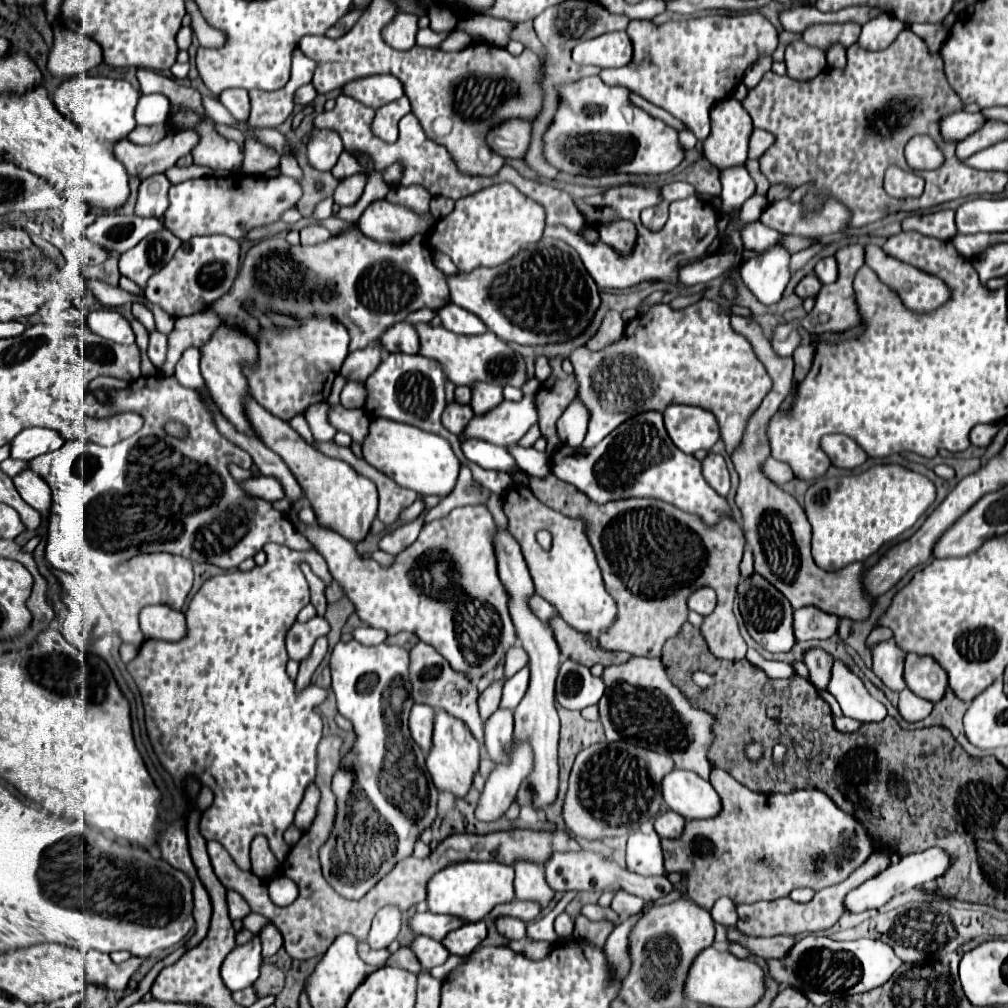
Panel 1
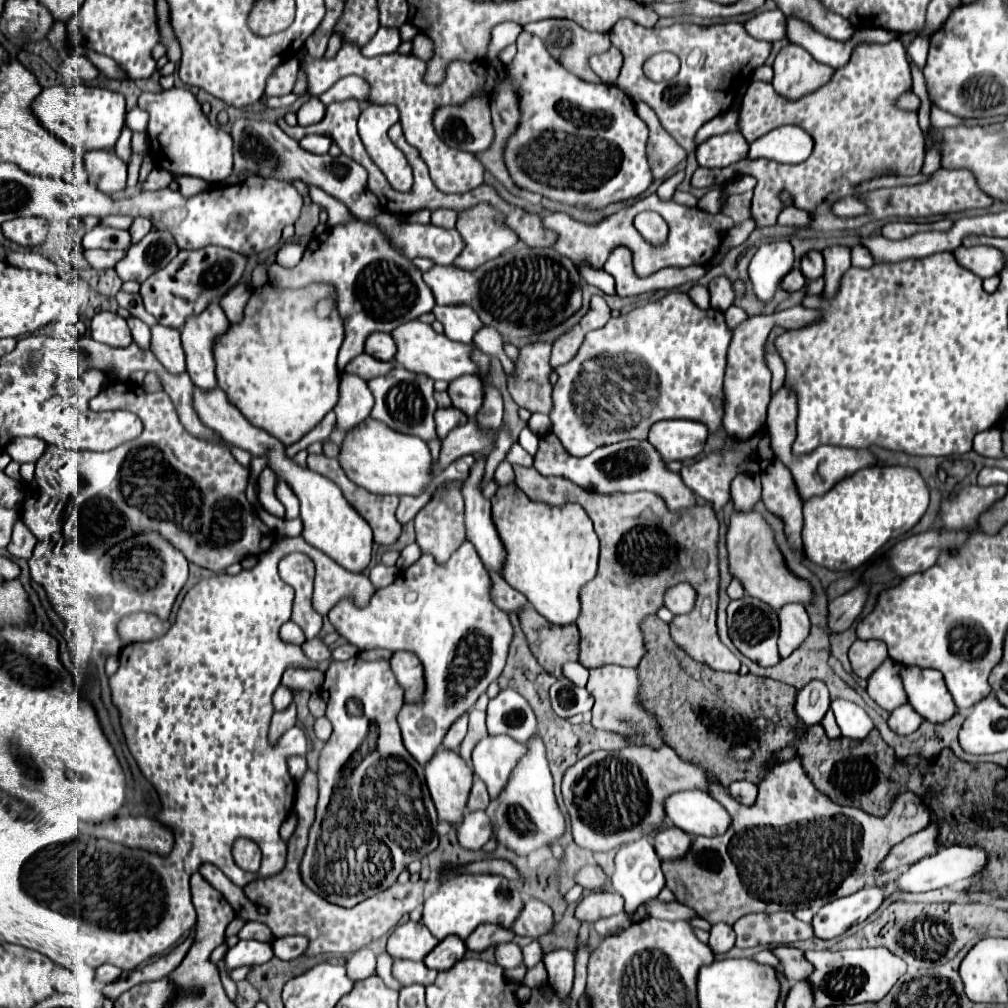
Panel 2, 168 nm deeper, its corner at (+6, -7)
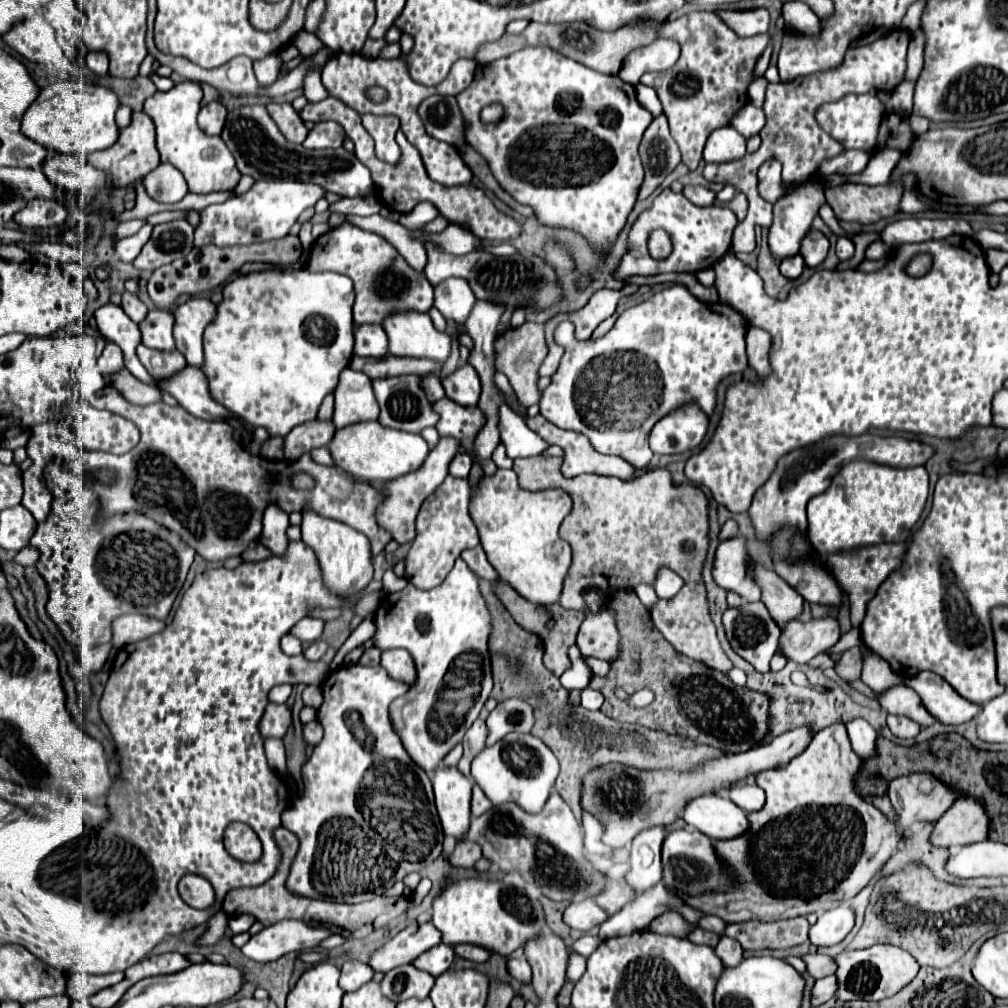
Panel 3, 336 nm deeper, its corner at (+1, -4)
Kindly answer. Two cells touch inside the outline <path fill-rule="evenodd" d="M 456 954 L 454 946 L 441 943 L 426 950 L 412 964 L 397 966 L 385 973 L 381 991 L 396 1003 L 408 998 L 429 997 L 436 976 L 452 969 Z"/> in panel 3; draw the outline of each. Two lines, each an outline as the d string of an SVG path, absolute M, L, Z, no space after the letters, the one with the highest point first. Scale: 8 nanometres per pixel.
M441 943L440 945L433 946L432 949L426 950L412 964L416 968L429 972L433 977L436 977L452 969L455 958L454 946Z
M413 964L397 966L385 973L384 977L380 983L381 991L396 1003L413 997L429 997L436 980L429 972L416 968Z

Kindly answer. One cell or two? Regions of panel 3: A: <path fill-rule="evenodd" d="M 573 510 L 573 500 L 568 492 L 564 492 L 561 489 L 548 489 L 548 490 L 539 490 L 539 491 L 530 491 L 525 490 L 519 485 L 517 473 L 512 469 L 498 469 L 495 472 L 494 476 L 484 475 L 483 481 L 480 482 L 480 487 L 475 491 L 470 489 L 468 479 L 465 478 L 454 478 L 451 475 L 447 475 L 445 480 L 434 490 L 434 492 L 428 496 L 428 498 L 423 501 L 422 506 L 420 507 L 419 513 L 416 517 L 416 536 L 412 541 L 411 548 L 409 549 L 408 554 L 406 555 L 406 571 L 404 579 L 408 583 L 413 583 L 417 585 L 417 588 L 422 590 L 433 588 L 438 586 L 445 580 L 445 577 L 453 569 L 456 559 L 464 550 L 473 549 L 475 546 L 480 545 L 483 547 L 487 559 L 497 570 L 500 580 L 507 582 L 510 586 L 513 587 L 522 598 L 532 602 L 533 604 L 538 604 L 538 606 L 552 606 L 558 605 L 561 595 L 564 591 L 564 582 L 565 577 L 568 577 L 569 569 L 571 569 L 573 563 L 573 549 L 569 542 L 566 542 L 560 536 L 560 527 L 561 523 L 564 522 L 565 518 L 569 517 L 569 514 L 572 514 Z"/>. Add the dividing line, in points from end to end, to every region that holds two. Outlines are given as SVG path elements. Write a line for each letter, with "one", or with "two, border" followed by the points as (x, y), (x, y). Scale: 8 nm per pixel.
A: two, border (474, 491), (471, 494), (470, 512), (475, 522), (480, 544)

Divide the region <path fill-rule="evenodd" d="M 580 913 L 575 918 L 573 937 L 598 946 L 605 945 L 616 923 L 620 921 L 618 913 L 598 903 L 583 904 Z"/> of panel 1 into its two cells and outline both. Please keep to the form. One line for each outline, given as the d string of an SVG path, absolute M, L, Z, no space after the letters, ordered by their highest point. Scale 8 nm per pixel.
M598 903L583 904L580 913L593 921L610 920L615 922L615 924L620 921L618 913L614 913L609 907L602 907Z
M579 915L575 918L573 937L598 946L605 945L615 925L615 922L610 920L593 921L586 916Z

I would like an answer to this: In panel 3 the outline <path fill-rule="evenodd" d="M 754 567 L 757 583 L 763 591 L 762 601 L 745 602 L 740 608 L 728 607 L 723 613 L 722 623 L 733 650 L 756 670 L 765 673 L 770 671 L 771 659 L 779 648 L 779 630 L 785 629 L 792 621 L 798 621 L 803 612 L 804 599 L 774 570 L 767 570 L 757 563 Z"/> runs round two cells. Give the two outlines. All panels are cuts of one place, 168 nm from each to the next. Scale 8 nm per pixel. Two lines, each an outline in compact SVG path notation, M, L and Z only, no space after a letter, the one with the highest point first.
M754 563L754 567L757 583L760 583L763 591L762 602L779 630L785 629L792 621L798 621L803 612L802 596L774 570L767 570L757 563Z
M757 601L745 602L740 608L728 607L723 613L722 623L733 650L761 673L770 671L771 659L779 648L779 627L771 618L765 604Z

